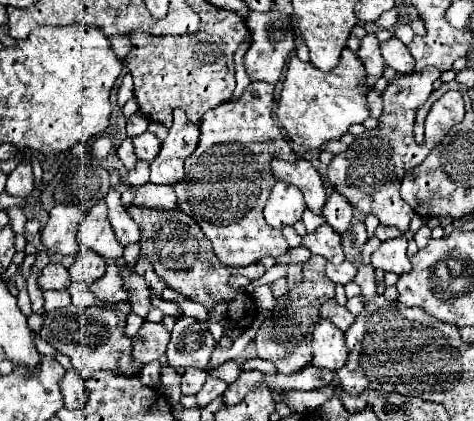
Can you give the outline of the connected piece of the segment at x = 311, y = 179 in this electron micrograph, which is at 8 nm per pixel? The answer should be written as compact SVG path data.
M299 159L295 165L287 163L287 161L275 161L273 163L273 173L277 179L289 183L289 185L295 185L305 201L307 201L307 207L315 213L315 215L321 215L321 209L325 205L325 183L319 175L319 171L305 159Z

